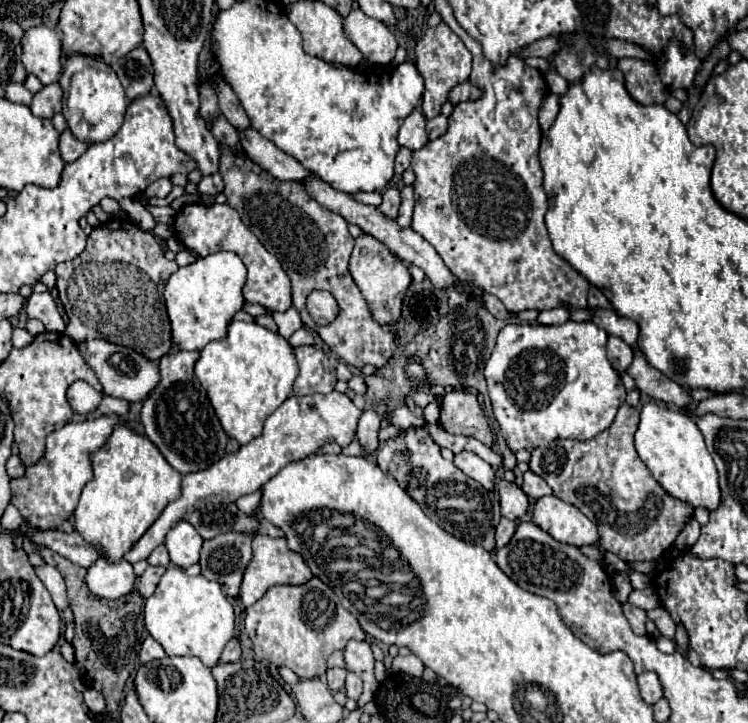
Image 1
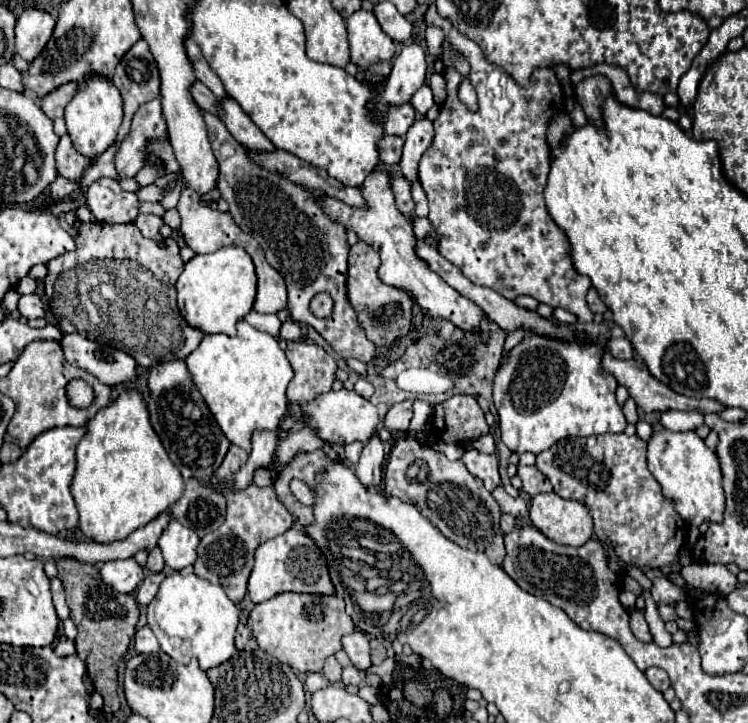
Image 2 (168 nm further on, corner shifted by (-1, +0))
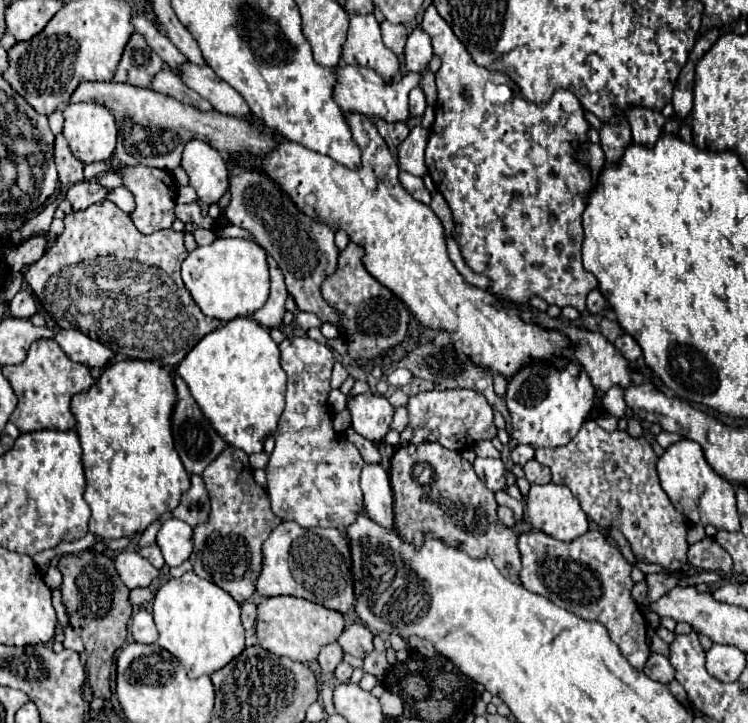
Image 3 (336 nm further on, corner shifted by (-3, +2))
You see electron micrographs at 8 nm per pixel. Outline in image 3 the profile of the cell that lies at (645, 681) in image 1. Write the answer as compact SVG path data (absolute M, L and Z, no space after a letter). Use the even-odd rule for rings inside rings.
M651 652L651 656L647 658L643 672L645 672L651 680L657 680L657 682L661 682L661 684L669 684L669 682L675 678L675 670L673 670L673 666L669 664L669 658L663 656L663 654L655 654L655 652Z

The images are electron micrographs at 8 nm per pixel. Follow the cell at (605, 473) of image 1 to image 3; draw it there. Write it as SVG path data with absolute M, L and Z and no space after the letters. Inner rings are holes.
M587 420L579 434L565 446L559 448L537 448L535 460L547 468L551 468L553 482L567 486L577 498L583 512L601 528L615 526L619 528L631 544L631 550L637 560L659 564L669 572L679 572L687 564L687 530L689 520L675 510L669 496L659 484L657 476L657 454L645 442L645 438L629 438L627 432L603 432L595 420Z

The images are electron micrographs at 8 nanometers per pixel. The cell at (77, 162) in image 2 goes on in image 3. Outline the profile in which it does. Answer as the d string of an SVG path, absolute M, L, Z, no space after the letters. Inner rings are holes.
M63 134L55 136L55 166L59 172L61 184L71 186L71 184L83 180L83 162L71 154Z

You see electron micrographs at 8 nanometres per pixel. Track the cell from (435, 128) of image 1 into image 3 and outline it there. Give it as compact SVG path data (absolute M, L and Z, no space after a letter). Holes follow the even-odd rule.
M415 126L411 128L409 136L401 142L399 146L399 168L413 174L413 176L425 176L427 174L427 166L425 166L425 146L427 146L427 138L429 138L429 130L425 130L423 126Z

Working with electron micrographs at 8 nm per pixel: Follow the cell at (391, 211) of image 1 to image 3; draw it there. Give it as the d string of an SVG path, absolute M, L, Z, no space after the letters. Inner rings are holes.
M401 172L401 174L399 174L399 180L401 180L403 188L405 188L415 200L419 200L419 202L423 202L423 204L429 204L429 202L431 202L431 192L425 188L425 184L423 184L423 180L421 180L419 176L413 176L413 174L409 174L409 172Z

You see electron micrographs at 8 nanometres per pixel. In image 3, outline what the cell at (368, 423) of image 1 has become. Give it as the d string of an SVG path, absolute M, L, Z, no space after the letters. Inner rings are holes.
M381 464L363 466L361 490L365 496L367 516L383 528L393 528L393 490L389 484L389 474Z

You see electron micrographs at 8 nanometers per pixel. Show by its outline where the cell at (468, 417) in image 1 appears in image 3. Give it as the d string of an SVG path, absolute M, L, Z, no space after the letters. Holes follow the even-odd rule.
M429 390L419 392L409 398L409 426L413 428L410 443L439 442L449 450L465 450L467 446L491 440L497 436L497 428L493 424L493 408L487 398L475 390Z

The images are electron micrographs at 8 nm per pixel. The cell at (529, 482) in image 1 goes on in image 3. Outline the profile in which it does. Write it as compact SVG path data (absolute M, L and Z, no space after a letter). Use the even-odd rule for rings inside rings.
M529 460L525 466L525 478L531 482L531 484L547 484L551 482L551 470L543 464L539 464L537 460Z

